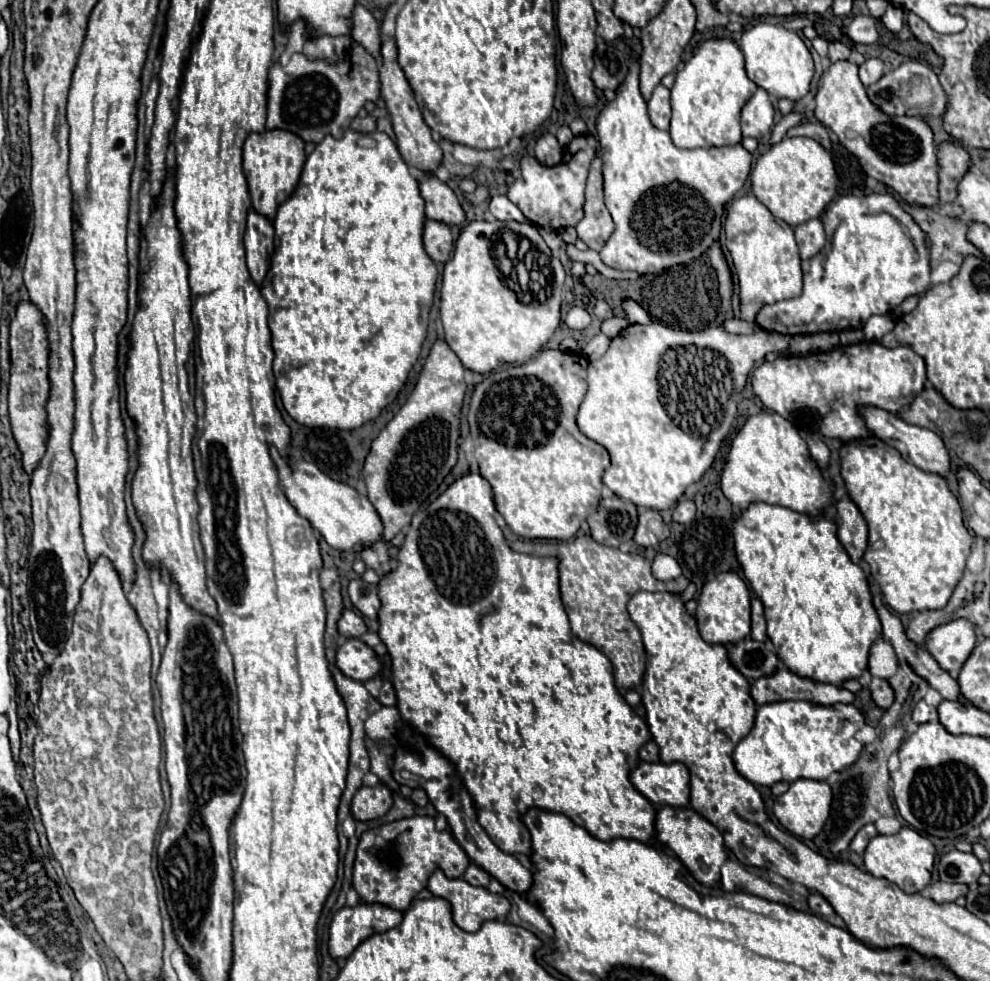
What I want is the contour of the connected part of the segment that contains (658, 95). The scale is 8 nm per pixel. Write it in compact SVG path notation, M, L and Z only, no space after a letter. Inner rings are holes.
M659 84L655 90L653 90L653 96L651 100L647 102L647 108L649 108L649 116L651 116L651 122L653 126L661 128L661 130L669 130L669 120L671 120L671 106L669 106L669 90Z

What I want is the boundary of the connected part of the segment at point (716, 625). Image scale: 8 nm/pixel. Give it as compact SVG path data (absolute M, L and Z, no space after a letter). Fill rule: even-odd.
M723 572L715 580L707 582L697 598L695 620L701 632L701 638L709 644L735 644L749 636L749 608L751 598L747 584L735 572Z

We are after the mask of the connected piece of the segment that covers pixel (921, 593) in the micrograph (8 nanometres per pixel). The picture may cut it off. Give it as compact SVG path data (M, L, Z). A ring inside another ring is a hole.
M853 440L843 444L841 476L845 480L849 498L857 504L863 518L867 520L869 546L863 558L871 566L873 578L879 582L887 606L891 606L897 614L943 608L963 576L965 560L971 554L973 544L973 536L963 524L959 500L951 494L945 478L923 472L917 466L905 462L901 454L883 440Z

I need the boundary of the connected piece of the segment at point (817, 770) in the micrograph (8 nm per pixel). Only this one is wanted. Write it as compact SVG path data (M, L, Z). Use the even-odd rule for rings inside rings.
M805 700L763 704L757 708L755 726L737 744L733 762L741 776L763 786L773 786L781 780L793 782L797 778L825 780L831 772L837 772L857 760L861 744L853 738L853 734L863 724L863 714L853 704L823 706ZM839 720L843 720L843 724L839 724ZM841 740L847 740L847 748Z

